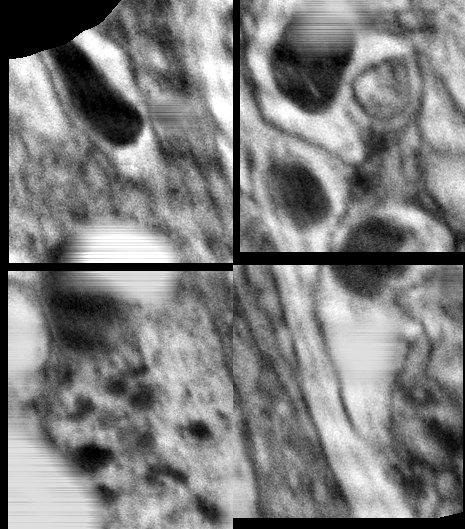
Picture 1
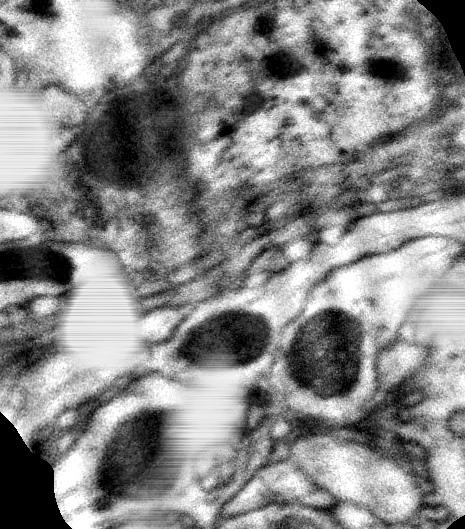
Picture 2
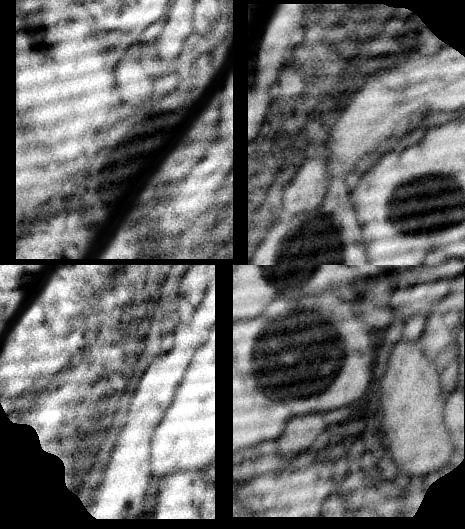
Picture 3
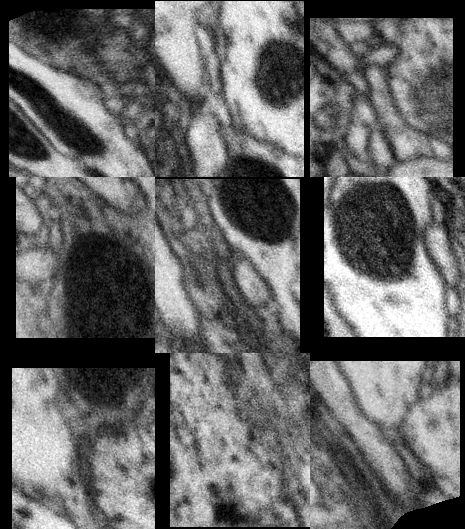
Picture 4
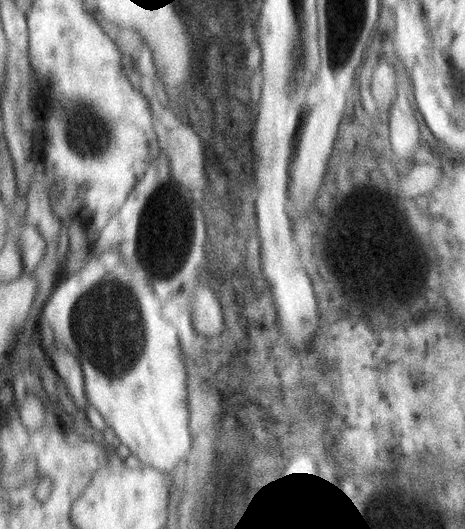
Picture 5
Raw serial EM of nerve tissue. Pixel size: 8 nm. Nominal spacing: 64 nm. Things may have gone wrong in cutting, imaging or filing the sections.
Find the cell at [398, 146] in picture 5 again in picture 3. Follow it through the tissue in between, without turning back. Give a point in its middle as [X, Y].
[169, 46]

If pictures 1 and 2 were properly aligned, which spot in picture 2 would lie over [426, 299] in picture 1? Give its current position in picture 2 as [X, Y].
[393, 365]

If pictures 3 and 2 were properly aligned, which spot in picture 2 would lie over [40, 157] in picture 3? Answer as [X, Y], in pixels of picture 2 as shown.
[144, 28]

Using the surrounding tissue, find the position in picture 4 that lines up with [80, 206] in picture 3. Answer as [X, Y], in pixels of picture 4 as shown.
[84, 416]

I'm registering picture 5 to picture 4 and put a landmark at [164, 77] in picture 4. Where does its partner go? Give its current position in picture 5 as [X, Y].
[197, 76]

